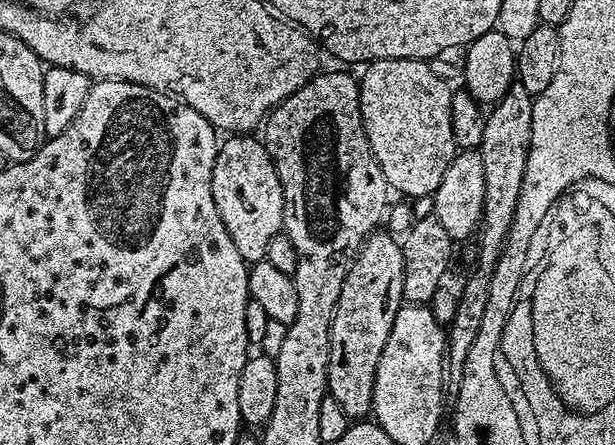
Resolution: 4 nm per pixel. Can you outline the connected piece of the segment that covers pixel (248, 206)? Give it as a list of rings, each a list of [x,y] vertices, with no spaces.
[[[232,134],[228,140],[216,149],[216,161],[212,171],[212,193],[214,206],[218,206],[218,214],[230,234],[230,242],[238,246],[238,254],[249,262],[263,260],[266,246],[270,246],[270,238],[281,232],[284,226],[284,195],[282,182],[278,178],[278,170],[270,158],[268,149],[252,134]]]

